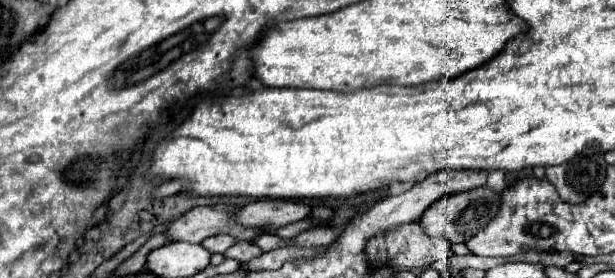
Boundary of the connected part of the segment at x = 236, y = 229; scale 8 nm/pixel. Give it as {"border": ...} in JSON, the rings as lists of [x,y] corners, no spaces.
{"border":[[[193,208],[181,218],[173,220],[167,230],[167,238],[171,242],[203,242],[215,234],[231,234],[239,240],[251,240],[261,234],[261,230],[241,228],[239,224],[231,222],[229,212],[219,212],[217,208]]]}

